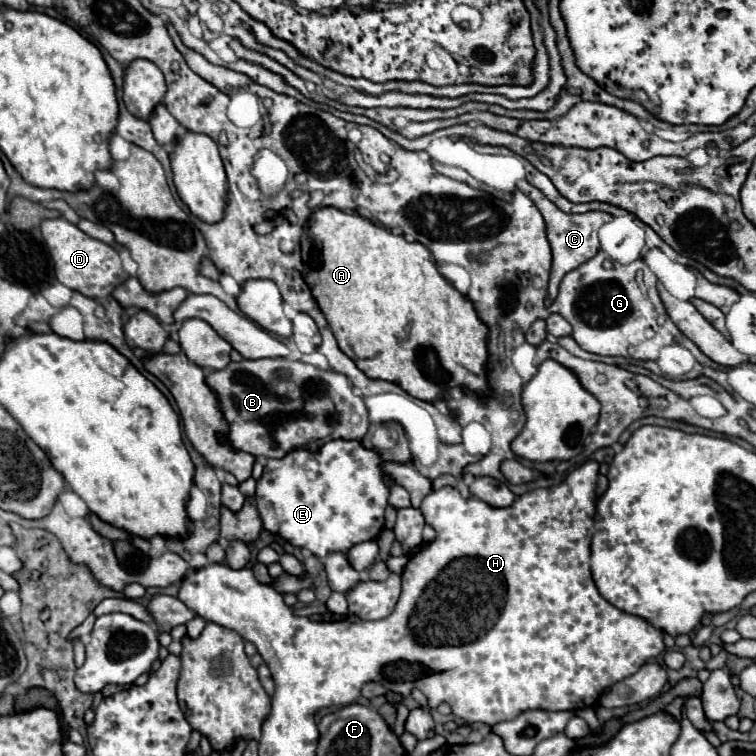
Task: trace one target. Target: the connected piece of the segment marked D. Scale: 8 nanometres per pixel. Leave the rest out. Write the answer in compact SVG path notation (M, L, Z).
M57 217L43 221L41 233L53 257L55 277L69 289L79 291L81 295L91 299L105 299L113 293L113 289L117 289L121 283L129 279L129 275L121 267L121 259L115 247L85 235L77 225L69 223L67 219Z

